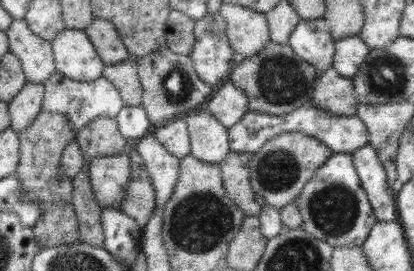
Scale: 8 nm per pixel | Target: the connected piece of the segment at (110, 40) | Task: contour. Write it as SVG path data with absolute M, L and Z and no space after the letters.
M96 17L83 31L90 37L90 41L96 47L96 52L105 65L118 63L132 57L130 51L124 47L114 23Z

